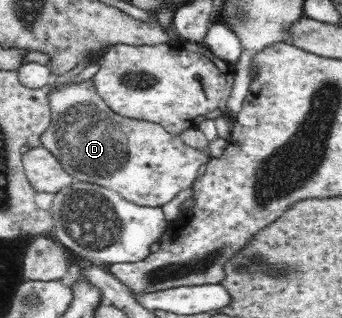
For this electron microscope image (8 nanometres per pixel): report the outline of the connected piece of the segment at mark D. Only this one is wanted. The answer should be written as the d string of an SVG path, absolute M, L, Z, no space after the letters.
M92 79L60 85L49 92L51 123L40 135L39 142L49 150L71 174L76 182L102 186L116 191L122 198L142 206L162 207L174 200L180 192L186 190L199 177L200 168L212 156L208 146L205 149L186 145L179 136L170 134L161 124L147 120L128 119L116 114L98 95Z

